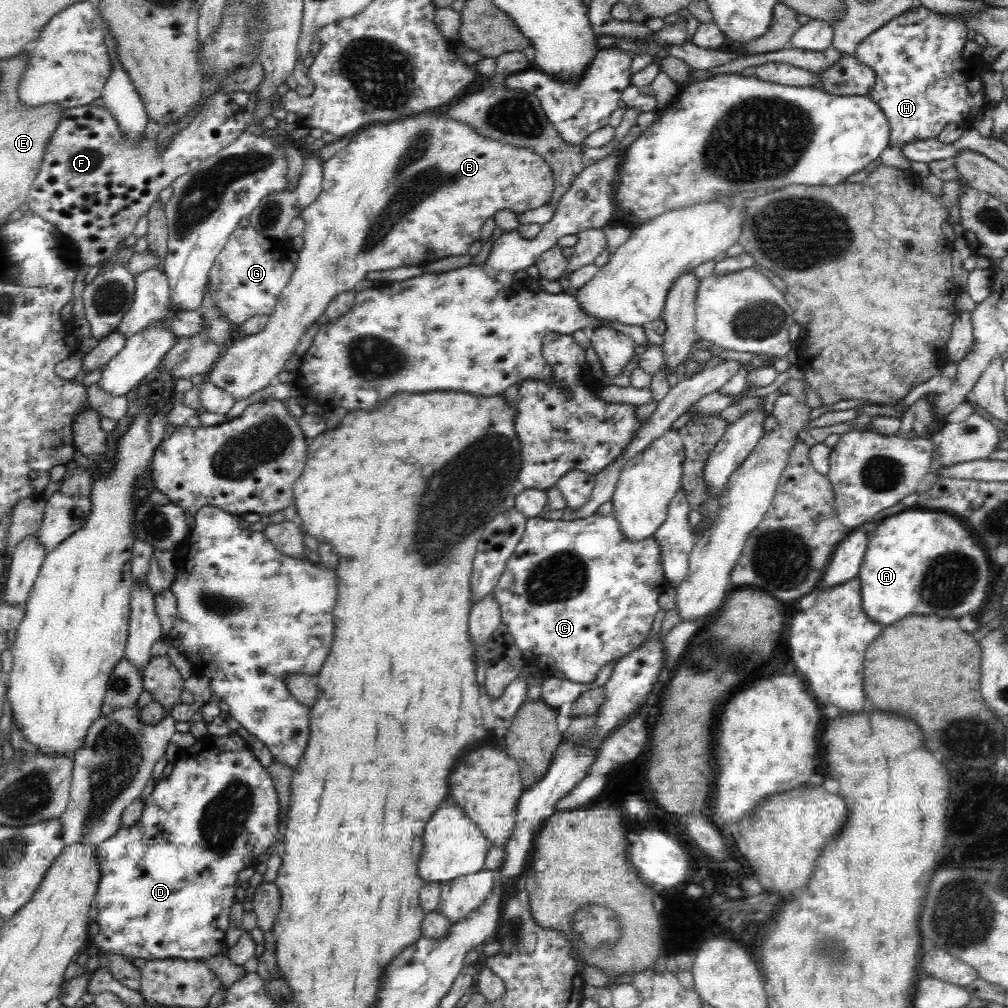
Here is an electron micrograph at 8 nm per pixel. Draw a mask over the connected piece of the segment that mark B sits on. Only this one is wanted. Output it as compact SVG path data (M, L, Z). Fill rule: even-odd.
M440 111L418 113L417 115L406 117L394 123L378 123L367 129L356 132L349 144L338 151L330 159L323 162L322 166L322 188L320 196L310 206L303 211L305 228L301 234L303 244L298 253L298 260L294 264L294 270L290 274L290 280L279 294L275 304L274 312L268 317L266 328L258 334L245 335L238 338L228 348L223 355L214 363L212 369L206 374L207 381L214 383L218 388L231 394L236 400L244 400L254 392L266 388L273 378L278 377L280 371L284 370L284 364L292 358L296 347L300 342L300 336L308 330L318 318L325 314L328 303L339 294L352 291L352 288L364 279L368 272L380 272L380 270L392 270L400 266L422 266L435 260L440 260L450 255L468 254L468 248L474 242L480 241L480 229L485 220L494 217L498 210L511 210L515 215L540 208L547 204L553 193L554 177L550 165L540 155L530 149L518 148L517 146L504 145L490 138L482 137L468 125L462 125L454 119L440 117Z

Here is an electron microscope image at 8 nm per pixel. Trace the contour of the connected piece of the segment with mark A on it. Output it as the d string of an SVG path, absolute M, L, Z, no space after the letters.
M902 510L885 518L870 534L861 564L862 606L868 618L888 626L908 614L977 615L986 602L992 556L974 542L972 533L954 516L930 510Z

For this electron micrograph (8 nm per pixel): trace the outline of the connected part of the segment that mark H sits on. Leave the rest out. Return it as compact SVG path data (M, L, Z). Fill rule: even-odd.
M918 4L913 10L892 18L858 43L852 55L858 63L868 66L875 73L875 84L868 97L882 109L890 125L890 146L900 146L918 138L936 138L948 122L956 122L962 129L972 127L980 110L988 108L984 104L981 78L974 78L977 59L964 59L960 55L967 41L966 34L966 27L958 18L945 16L944 13L936 14Z

